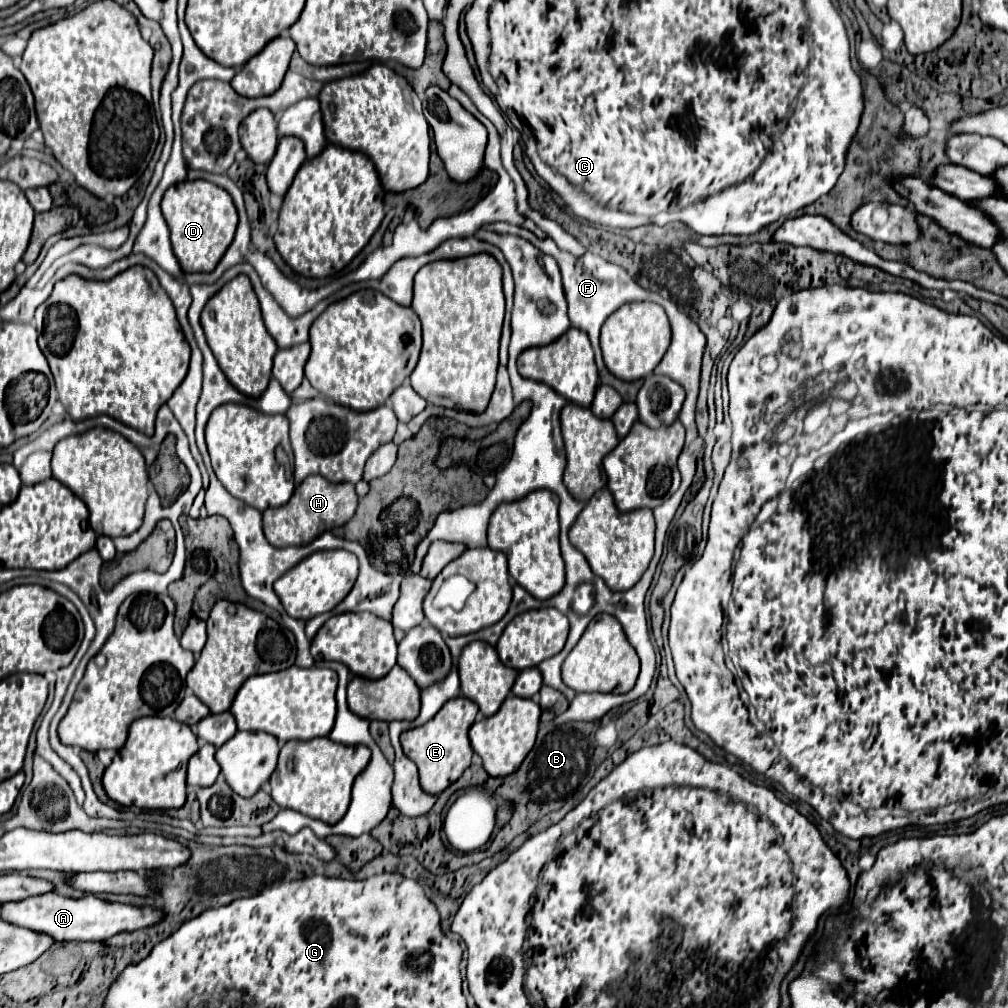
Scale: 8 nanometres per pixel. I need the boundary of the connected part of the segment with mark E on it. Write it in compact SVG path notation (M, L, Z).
M455 698L443 704L443 708L423 726L411 728L401 734L401 746L407 758L411 758L419 768L419 782L427 794L441 794L449 784L453 784L463 770L471 764L473 748L469 744L469 728L475 722L479 708L469 698Z

